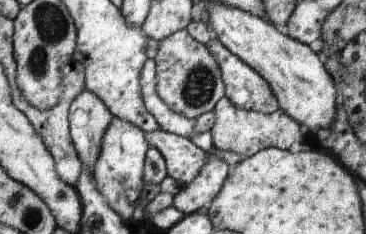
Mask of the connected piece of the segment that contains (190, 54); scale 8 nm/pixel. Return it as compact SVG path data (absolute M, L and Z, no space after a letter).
M187 28L178 30L159 41L156 64L156 93L176 113L193 120L213 111L225 98L225 82L221 77L220 63Z

